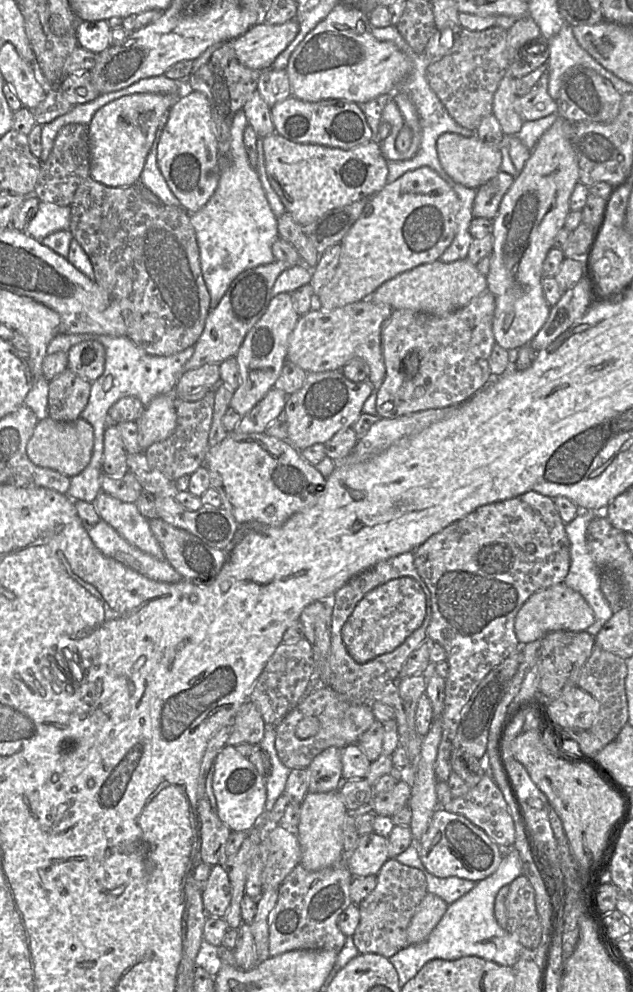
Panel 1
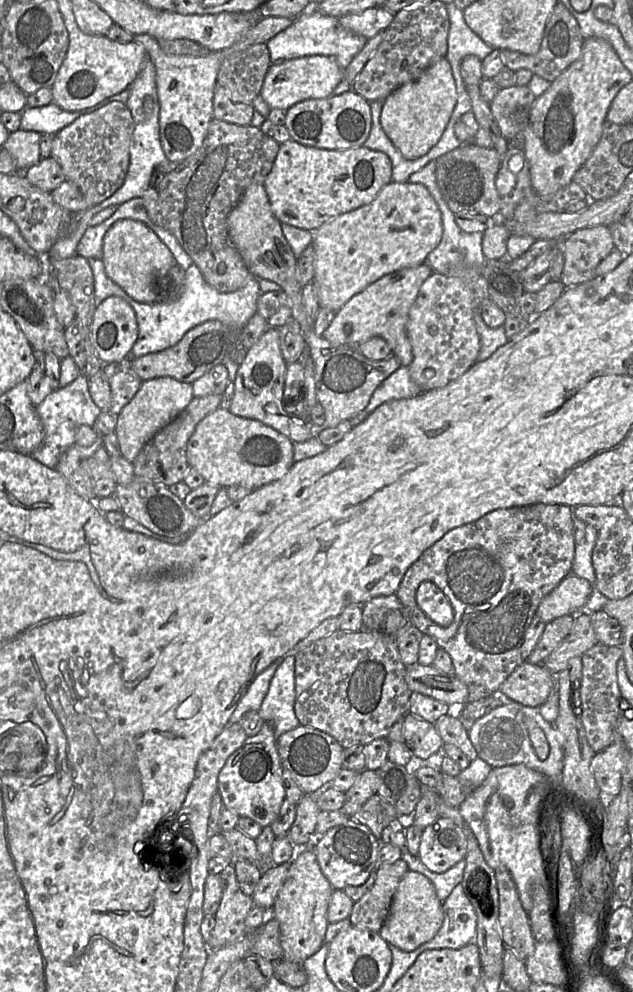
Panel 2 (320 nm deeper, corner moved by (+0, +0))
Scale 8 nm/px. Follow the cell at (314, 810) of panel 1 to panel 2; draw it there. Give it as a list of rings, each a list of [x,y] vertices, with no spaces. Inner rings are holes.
[[[297,848],[286,878],[268,916],[277,920],[283,959],[301,964],[325,942],[327,911],[333,887],[321,872],[314,848]]]

